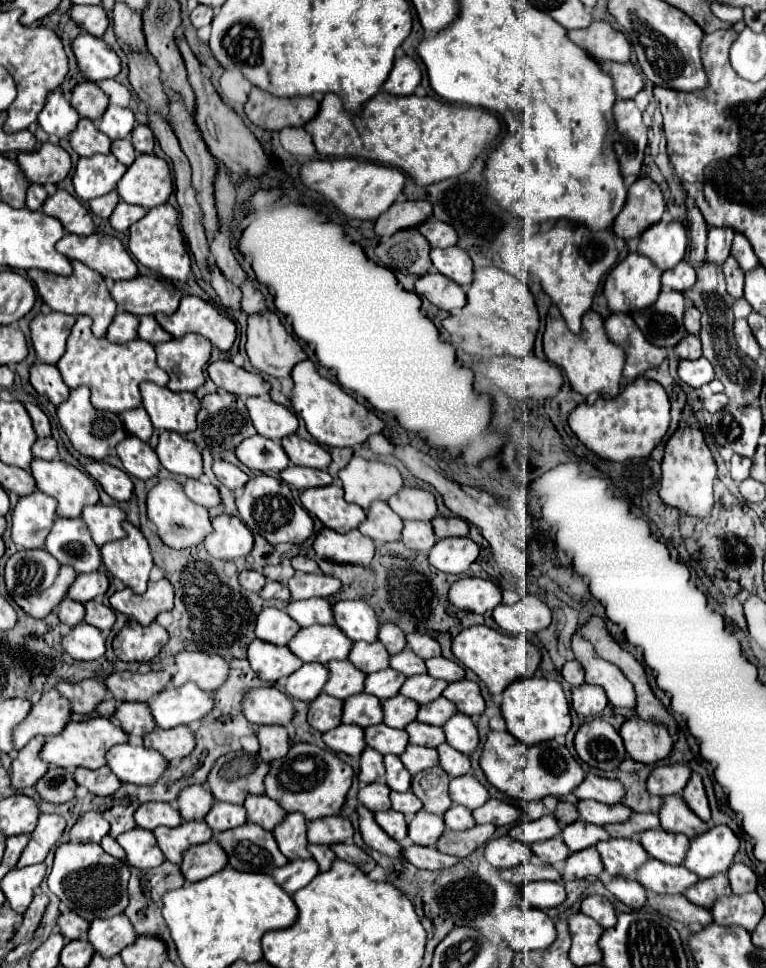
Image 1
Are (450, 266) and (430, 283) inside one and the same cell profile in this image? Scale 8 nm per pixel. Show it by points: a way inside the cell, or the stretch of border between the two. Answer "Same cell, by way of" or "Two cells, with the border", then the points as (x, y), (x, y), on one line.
Two cells, with the border (433, 269), (442, 273), (443, 276), (449, 277), (465, 290)

